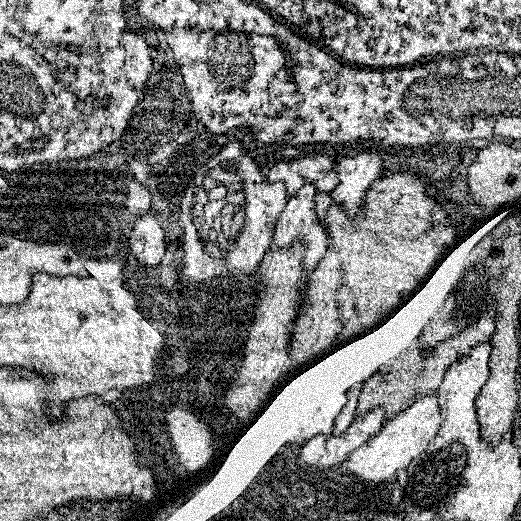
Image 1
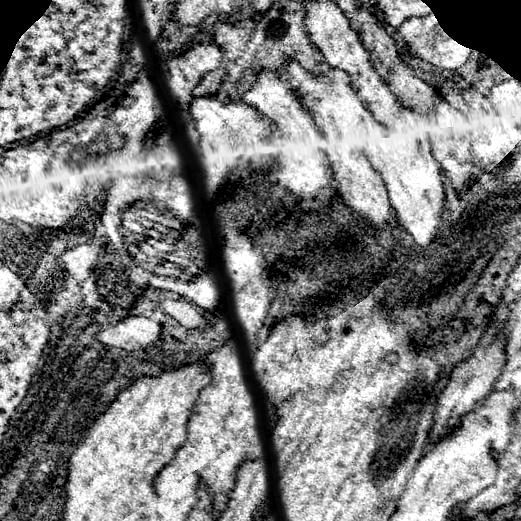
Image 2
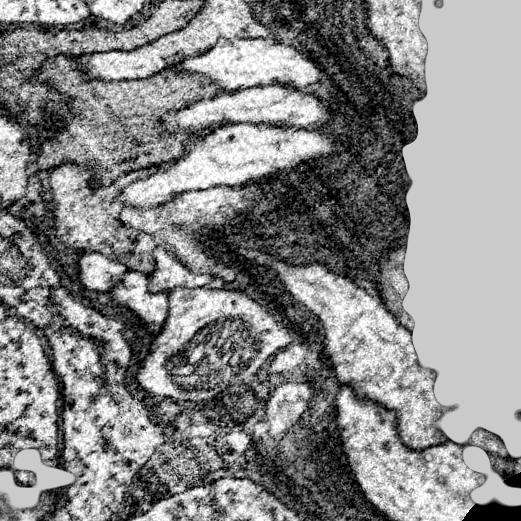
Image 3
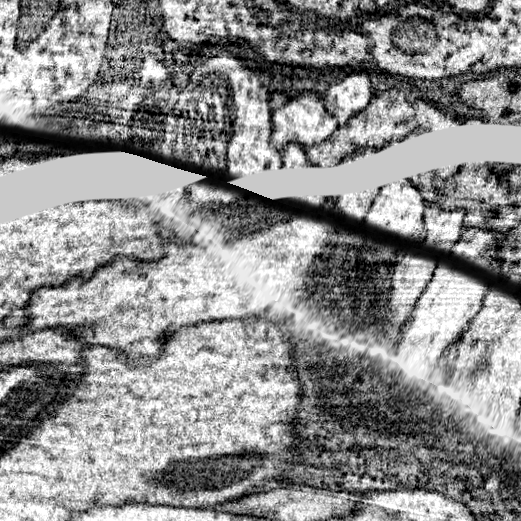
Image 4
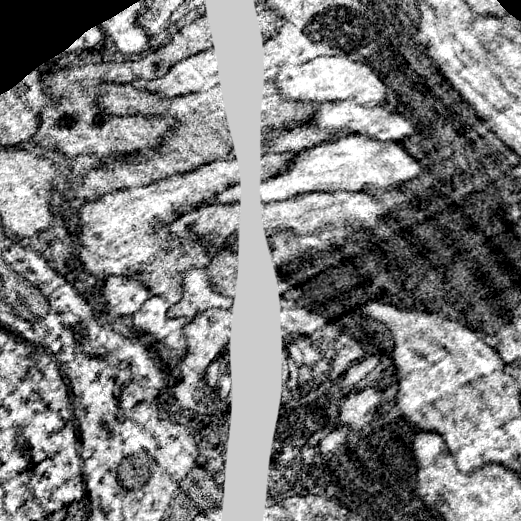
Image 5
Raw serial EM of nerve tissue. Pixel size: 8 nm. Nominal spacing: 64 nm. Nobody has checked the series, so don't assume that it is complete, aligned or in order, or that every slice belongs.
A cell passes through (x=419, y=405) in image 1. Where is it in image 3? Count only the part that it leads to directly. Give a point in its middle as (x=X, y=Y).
(x=232, y=64)

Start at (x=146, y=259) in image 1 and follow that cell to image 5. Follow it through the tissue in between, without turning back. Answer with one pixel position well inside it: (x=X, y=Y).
(x=356, y=411)

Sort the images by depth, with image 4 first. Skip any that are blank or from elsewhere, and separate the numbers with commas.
4, 2, 3, 5, 1

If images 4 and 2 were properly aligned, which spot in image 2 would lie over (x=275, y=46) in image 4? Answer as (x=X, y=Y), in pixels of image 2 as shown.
(x=106, y=149)

